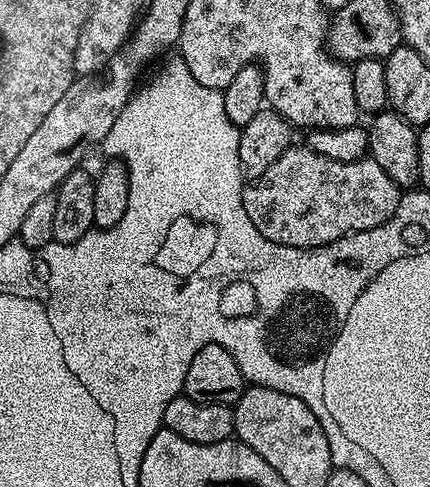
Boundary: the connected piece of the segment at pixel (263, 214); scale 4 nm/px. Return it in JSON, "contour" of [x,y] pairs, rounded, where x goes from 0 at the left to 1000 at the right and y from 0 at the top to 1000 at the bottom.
{"contour":[[[681,298],[670,304],[665,314],[656,314],[656,322],[647,322],[647,331],[637,331],[637,339],[628,339],[619,347],[619,355],[593,361],[567,386],[567,435],[581,444],[586,466],[600,470],[600,478],[609,487],[619,487],[630,499],[644,499],[658,507],[756,507],[760,499],[786,495],[795,487],[819,483],[828,474],[858,474],[879,462],[888,462],[921,433],[921,425],[930,419],[935,392],[923,384],[916,372],[907,372],[907,363],[898,363],[898,355],[888,355],[888,339],[879,339],[863,322],[849,322],[833,331],[767,331],[767,322],[749,322],[740,314],[730,314],[712,298]]]}

